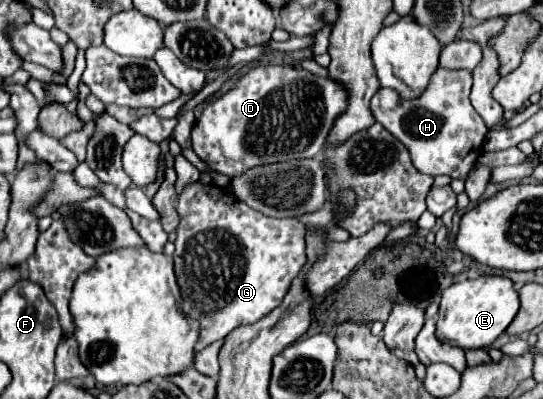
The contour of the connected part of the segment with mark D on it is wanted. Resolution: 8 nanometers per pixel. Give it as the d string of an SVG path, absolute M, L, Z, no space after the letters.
M258 65L236 79L236 83L224 95L204 107L192 129L192 149L210 171L222 173L230 181L232 177L240 177L240 173L246 173L256 165L316 157L326 145L326 137L334 125L334 119L346 111L348 97L350 93L346 87L330 77L318 77L288 65Z

